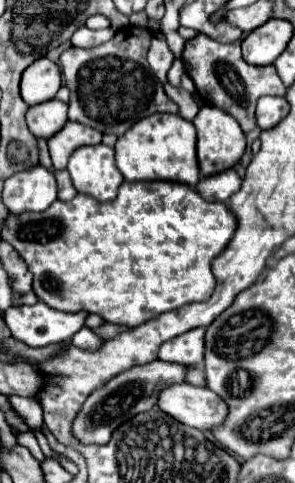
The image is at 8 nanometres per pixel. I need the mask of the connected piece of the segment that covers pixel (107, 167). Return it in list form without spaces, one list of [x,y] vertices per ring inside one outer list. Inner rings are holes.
[[[104,143],[80,147],[68,161],[68,173],[78,193],[90,195],[96,201],[112,201],[124,181],[114,163],[114,149]]]

